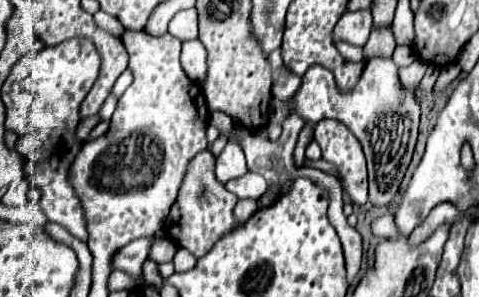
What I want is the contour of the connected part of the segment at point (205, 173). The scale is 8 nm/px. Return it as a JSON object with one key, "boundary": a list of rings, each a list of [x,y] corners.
{"boundary":[[[210,150],[198,154],[198,158],[194,158],[194,162],[190,162],[186,182],[182,184],[178,200],[174,202],[174,206],[172,206],[172,210],[168,214],[168,220],[164,224],[166,236],[172,242],[174,240],[180,242],[182,248],[186,248],[188,252],[192,252],[198,258],[208,254],[212,250],[212,246],[220,238],[224,238],[224,232],[230,232],[232,228],[240,226],[240,222],[232,214],[238,198],[234,194],[230,194],[228,190],[224,190],[224,184],[216,182],[216,178],[214,178],[214,162],[216,160],[210,154]]]}

